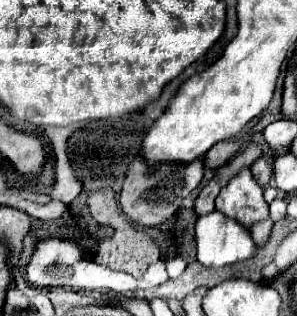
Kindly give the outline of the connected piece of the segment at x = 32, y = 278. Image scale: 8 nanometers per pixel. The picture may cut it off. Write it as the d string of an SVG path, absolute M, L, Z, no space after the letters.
M56 237L36 241L34 253L30 257L30 263L26 265L26 281L28 281L28 285L38 287L38 289L44 289L44 287L70 287L74 291L110 289L110 291L124 293L124 291L130 291L130 289L156 287L156 285L162 285L166 279L168 279L168 275L166 275L166 269L164 269L164 261L158 261L158 263L150 265L142 279L134 279L128 273L110 271L108 267L92 263L76 243L64 241L64 239L56 239Z

